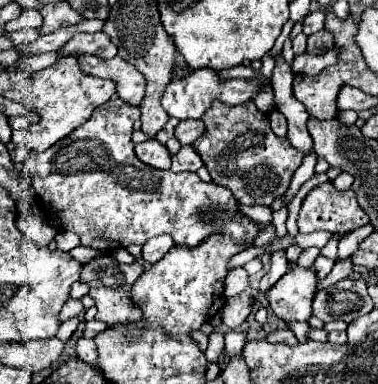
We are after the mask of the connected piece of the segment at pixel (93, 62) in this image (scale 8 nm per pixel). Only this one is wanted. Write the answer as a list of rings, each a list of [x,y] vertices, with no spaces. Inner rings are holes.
[[[119,56],[113,60],[79,58],[87,74],[113,78],[117,82],[117,96],[125,102],[119,98],[107,100],[75,132],[43,152],[31,150],[23,162],[53,228],[79,234],[81,246],[99,252],[131,244],[143,246],[149,238],[161,234],[169,234],[177,246],[189,248],[199,246],[211,234],[229,234],[235,244],[243,248],[253,246],[253,238],[259,232],[257,222],[239,210],[239,202],[225,186],[203,182],[195,172],[159,172],[135,156],[131,134],[133,122],[141,114],[137,106],[141,106],[145,96],[145,76]]]

